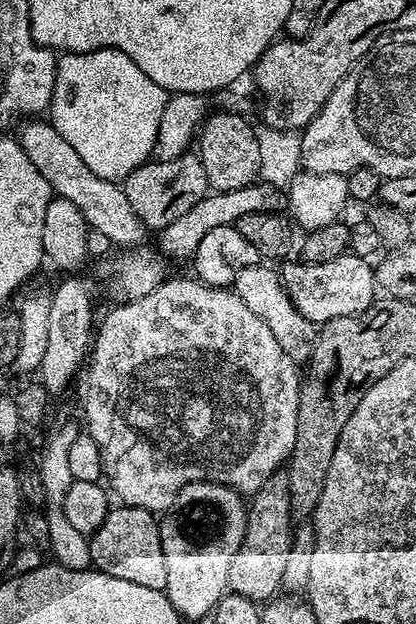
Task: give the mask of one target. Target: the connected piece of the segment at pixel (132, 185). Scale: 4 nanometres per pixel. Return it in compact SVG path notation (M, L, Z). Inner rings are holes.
M195 153L179 155L171 160L142 163L122 180L121 186L134 213L147 229L173 225L177 217L189 213L189 209L193 209L193 205L197 205L197 201L201 201L209 193L205 169Z

